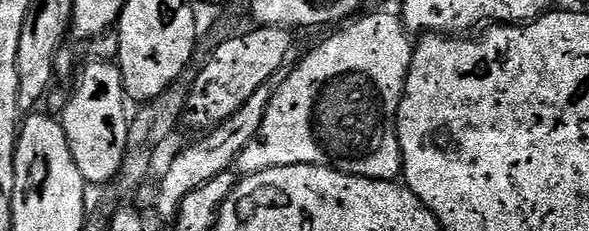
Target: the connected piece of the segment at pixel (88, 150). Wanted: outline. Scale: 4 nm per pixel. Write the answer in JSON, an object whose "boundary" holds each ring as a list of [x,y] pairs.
{"boundary":[[[95,59],[88,63],[64,109],[62,124],[70,143],[70,155],[74,155],[78,171],[82,171],[82,179],[89,186],[104,187],[115,180],[122,167],[130,122],[130,113],[127,113],[130,101],[124,92],[119,64]]]}

